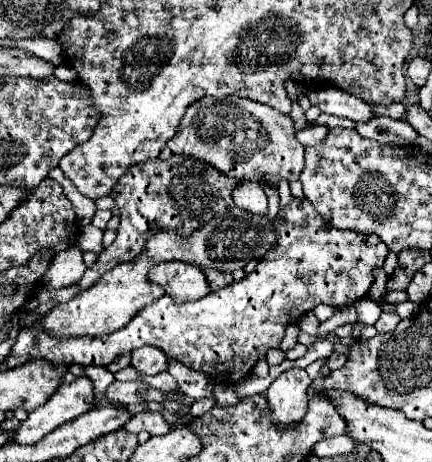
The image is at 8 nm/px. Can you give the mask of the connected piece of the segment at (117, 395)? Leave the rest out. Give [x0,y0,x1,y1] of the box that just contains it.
[106,380,167,404]

